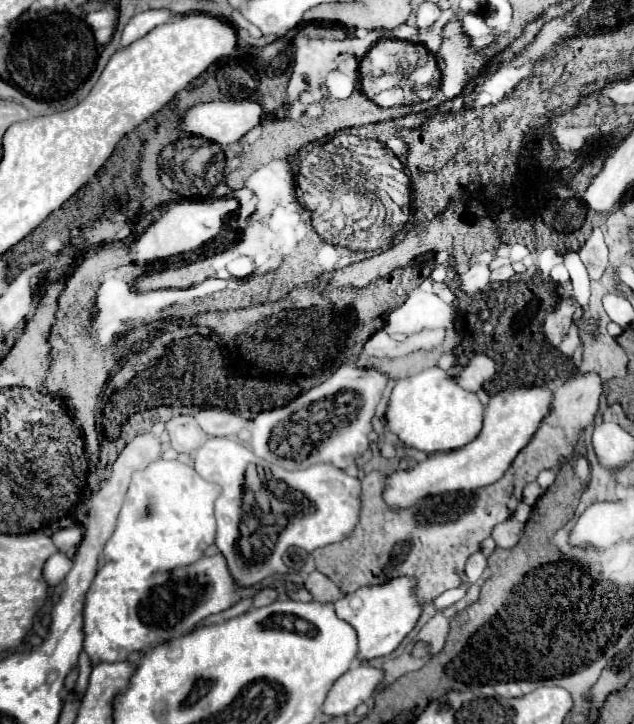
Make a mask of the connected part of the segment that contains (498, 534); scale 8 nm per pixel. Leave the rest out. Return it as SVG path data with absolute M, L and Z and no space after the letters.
M510 517L492 529L492 539L496 541L498 547L514 547L520 539L522 529L524 529L524 523Z

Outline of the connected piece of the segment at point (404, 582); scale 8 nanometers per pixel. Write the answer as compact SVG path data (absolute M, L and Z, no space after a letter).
M398 577L386 585L360 587L356 593L344 595L334 603L336 615L350 623L358 633L358 657L356 663L370 661L376 657L386 657L398 649L402 639L414 629L422 607L414 601L416 581L410 577Z

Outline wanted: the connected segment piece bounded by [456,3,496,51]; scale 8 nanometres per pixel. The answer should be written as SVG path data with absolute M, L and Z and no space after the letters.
M478 3L474 9L456 13L456 19L462 23L464 35L470 39L470 49L482 51L494 43L496 31L486 23L486 3Z

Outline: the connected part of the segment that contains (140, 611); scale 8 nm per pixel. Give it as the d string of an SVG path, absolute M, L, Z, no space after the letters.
M222 553L212 557L202 555L196 563L164 573L150 573L140 563L105 559L86 593L84 651L88 653L92 665L126 661L132 651L144 651L152 643L188 633L208 615L220 613L258 591L258 585L242 587L236 583Z

